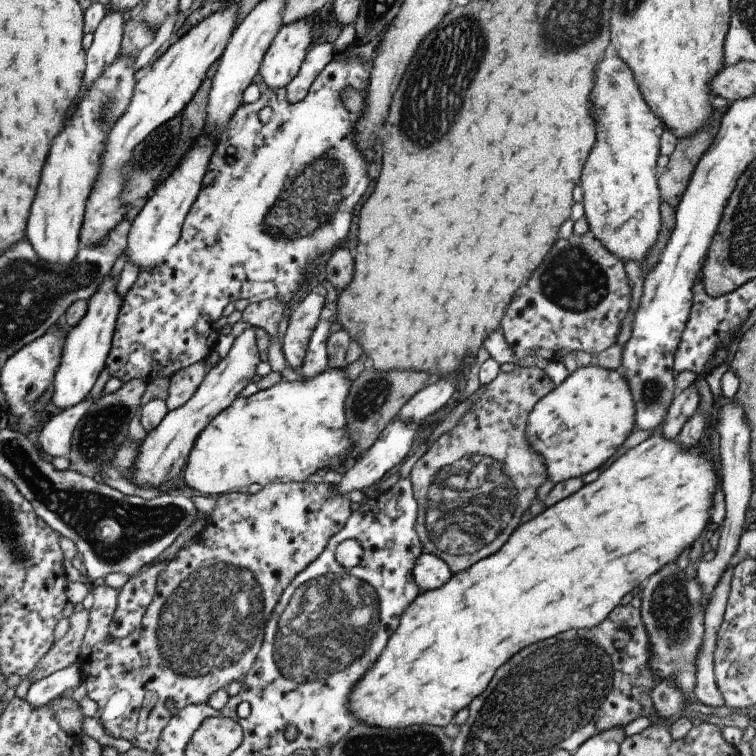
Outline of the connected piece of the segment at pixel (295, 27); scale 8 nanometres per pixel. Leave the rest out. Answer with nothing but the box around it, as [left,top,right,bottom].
[258,16,313,88]

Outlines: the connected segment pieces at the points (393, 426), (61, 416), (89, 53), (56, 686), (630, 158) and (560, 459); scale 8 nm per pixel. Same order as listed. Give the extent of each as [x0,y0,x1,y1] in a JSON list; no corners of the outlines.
[[332,420,419,495],[37,400,93,458],[84,11,122,88],[23,663,82,708],[578,55,664,264],[526,365,634,483]]

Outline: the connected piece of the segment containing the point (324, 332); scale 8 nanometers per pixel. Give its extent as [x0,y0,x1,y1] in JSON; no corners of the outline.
[279,318,334,382]

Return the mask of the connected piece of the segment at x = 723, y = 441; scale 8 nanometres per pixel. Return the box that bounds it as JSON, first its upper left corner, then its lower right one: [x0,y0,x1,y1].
[695,400,753,610]

